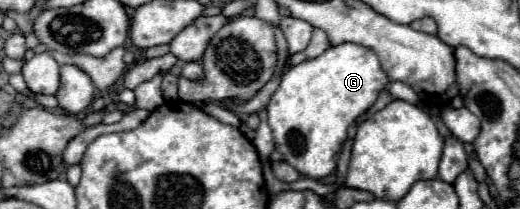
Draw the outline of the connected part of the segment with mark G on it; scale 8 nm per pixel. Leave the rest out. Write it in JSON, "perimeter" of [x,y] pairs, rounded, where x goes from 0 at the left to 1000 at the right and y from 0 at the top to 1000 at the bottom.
{"perimeter":[[[687,206],[633,225],[621,263],[560,321],[513,502],[529,713],[579,837],[598,856],[629,847],[648,799],[671,598],[713,522],[744,397],[748,378],[721,244]]]}

